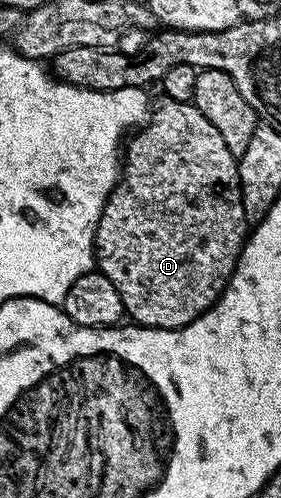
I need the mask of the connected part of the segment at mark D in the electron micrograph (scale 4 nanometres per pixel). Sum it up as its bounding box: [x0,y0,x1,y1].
[95,99,249,329]

